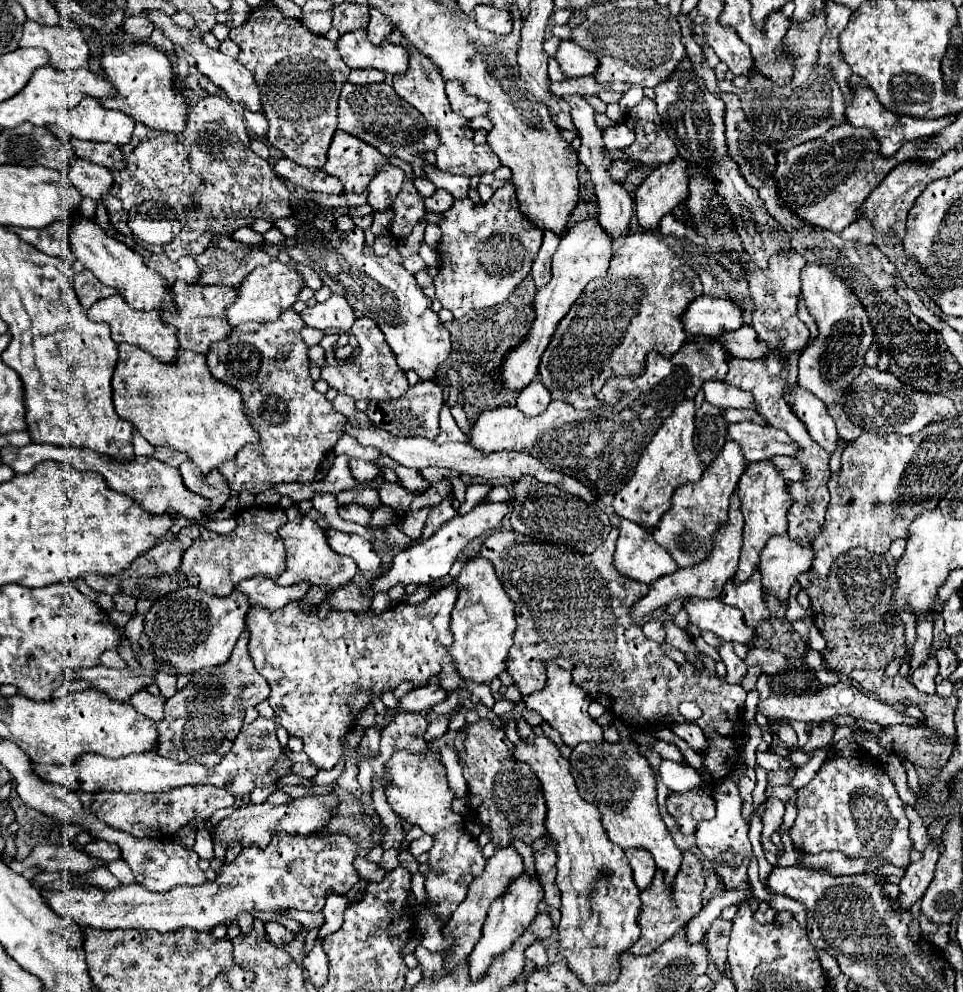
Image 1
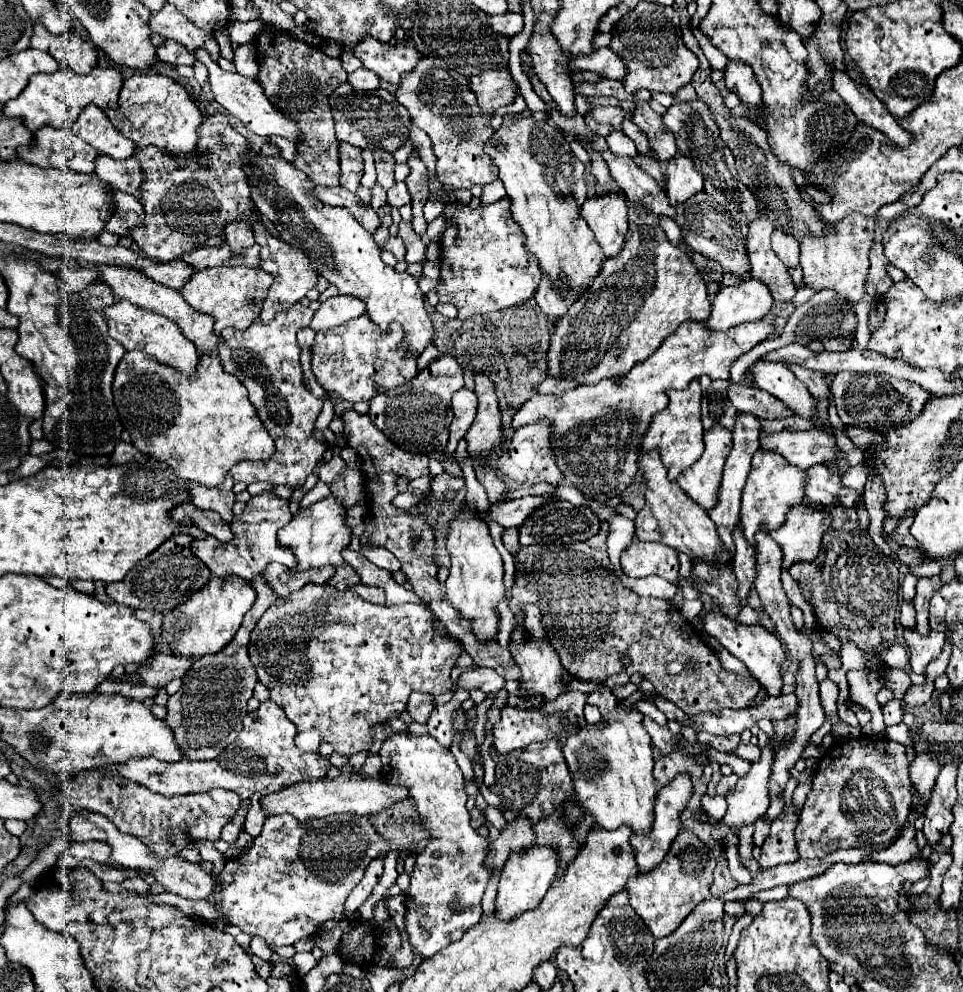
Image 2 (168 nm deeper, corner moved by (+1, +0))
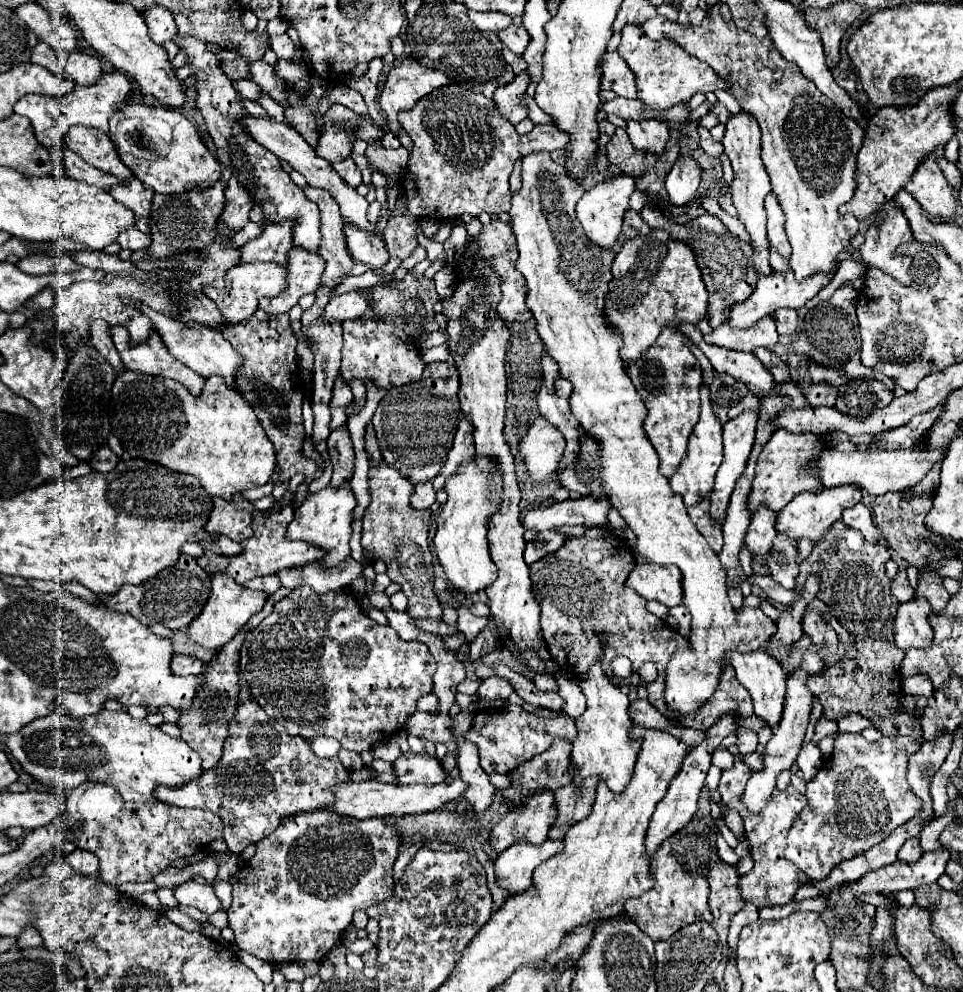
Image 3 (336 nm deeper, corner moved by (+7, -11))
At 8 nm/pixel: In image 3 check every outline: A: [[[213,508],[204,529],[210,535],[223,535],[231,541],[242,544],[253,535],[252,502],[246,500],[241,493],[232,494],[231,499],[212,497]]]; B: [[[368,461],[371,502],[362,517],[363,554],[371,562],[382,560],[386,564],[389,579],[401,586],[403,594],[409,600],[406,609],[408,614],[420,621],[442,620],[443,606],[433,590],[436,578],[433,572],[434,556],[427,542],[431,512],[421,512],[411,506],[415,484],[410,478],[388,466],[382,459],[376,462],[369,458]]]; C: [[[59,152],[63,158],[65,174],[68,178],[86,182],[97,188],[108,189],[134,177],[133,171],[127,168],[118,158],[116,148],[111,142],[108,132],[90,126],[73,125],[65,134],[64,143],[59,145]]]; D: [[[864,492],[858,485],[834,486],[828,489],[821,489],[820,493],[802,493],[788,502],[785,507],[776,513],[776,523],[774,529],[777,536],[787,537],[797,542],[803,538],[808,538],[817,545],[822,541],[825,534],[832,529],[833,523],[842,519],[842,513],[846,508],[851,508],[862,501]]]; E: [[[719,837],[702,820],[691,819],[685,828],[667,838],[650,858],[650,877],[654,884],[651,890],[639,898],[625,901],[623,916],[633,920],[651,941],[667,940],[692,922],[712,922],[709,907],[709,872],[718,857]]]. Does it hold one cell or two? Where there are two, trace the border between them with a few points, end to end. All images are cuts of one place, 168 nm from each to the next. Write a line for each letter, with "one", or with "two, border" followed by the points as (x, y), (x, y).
A: one
B: one
C: two, border (64, 142), (90, 165), (110, 173), (122, 181)
D: one
E: one

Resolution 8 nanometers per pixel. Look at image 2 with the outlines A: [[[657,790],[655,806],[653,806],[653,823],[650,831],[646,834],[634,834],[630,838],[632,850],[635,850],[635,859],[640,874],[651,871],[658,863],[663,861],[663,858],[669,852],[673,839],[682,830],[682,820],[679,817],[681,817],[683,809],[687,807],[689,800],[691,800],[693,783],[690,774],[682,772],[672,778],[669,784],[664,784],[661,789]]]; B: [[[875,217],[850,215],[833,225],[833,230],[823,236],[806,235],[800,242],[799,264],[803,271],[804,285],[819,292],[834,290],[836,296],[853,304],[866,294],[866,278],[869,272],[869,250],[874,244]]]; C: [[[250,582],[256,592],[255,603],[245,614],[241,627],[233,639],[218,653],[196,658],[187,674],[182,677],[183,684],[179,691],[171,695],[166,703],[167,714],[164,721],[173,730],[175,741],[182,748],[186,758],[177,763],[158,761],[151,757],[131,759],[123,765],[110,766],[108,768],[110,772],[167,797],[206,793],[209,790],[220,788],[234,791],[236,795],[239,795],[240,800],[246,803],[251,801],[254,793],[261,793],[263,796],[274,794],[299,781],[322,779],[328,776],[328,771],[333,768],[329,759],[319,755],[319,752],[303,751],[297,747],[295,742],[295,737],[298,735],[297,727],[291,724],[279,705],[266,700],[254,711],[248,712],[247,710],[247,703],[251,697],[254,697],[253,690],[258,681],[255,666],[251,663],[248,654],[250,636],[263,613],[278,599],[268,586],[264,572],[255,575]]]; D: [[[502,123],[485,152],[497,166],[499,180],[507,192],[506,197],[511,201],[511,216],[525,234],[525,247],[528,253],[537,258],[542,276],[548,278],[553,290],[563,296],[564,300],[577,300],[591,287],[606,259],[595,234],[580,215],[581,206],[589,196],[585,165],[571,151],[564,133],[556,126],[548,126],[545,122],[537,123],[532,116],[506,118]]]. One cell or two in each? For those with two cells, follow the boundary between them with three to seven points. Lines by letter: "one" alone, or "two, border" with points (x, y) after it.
A: one
B: one
C: two, border (247, 711), (241, 720), (242, 727), (237, 736), (216, 757), (210, 760), (186, 758)
D: one

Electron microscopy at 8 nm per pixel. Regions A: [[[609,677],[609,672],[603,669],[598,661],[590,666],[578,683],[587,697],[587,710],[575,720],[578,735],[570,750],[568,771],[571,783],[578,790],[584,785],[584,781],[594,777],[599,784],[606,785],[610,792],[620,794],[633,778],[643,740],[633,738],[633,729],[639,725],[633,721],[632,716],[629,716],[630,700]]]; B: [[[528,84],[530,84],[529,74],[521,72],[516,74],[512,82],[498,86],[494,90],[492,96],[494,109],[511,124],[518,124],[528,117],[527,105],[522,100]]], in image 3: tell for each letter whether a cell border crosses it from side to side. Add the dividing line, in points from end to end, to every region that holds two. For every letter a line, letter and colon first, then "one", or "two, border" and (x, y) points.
A: one
B: one

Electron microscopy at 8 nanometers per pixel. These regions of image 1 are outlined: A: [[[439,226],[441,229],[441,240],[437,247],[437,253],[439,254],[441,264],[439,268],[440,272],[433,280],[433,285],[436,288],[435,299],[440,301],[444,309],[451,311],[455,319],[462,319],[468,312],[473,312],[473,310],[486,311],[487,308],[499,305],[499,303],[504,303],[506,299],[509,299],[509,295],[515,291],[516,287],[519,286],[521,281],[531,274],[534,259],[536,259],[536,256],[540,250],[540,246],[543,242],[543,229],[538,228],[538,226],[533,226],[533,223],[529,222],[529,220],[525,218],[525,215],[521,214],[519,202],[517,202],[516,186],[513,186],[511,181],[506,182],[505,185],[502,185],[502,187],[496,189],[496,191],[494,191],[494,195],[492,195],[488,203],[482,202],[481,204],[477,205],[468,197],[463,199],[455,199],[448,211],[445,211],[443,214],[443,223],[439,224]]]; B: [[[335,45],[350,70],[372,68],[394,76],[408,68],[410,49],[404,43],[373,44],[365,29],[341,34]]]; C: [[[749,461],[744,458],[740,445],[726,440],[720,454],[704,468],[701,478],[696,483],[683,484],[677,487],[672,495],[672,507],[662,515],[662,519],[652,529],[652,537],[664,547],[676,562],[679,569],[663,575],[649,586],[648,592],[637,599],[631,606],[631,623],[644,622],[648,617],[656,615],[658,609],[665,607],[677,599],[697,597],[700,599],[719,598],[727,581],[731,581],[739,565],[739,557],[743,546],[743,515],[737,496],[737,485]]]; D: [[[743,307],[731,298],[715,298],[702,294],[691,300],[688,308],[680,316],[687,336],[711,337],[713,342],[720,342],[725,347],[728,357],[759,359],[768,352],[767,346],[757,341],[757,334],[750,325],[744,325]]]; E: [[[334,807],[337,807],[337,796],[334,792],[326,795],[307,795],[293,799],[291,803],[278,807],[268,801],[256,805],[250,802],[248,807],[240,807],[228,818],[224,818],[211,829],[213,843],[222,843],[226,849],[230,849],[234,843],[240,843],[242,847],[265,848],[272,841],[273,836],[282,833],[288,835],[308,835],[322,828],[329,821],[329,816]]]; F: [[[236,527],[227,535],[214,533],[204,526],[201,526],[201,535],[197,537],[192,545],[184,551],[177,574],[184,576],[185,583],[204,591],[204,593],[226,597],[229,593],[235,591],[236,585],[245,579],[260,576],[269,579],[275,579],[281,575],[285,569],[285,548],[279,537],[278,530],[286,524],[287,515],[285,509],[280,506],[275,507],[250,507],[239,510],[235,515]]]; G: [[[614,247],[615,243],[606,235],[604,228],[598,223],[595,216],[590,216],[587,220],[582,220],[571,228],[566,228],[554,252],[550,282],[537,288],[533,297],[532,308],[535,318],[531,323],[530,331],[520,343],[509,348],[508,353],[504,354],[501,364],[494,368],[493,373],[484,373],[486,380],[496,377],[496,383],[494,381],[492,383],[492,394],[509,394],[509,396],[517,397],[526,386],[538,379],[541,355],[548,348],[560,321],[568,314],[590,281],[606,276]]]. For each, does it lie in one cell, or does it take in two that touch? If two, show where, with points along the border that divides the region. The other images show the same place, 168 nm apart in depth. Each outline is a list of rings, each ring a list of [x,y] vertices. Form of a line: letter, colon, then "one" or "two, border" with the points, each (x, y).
A: one
B: one
C: two, border (735, 492), (729, 497), (727, 520), (714, 535), (709, 555), (691, 566), (679, 568)
D: two, border (743, 325), (734, 330), (725, 331), (712, 339)
E: one
F: one
G: one

